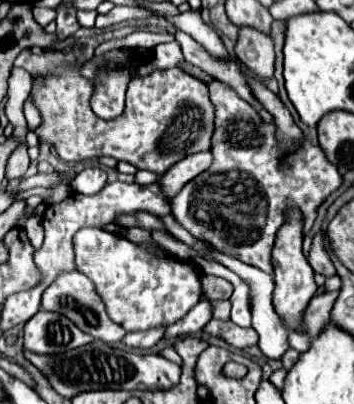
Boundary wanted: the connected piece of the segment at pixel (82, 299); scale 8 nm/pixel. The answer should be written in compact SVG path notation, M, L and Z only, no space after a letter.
M76 269L64 271L44 291L42 309L44 311L56 311L56 313L60 313L64 317L70 317L70 321L74 321L74 325L80 327L80 331L92 335L94 339L100 339L100 341L106 341L106 343L116 343L116 341L120 341L126 335L126 331L120 325L116 325L114 321L110 321L102 299L94 291L96 289L92 287L92 281L86 275L82 275L80 271L76 271Z

